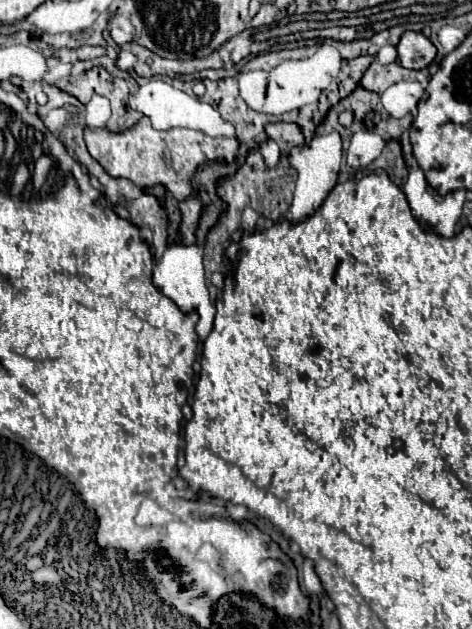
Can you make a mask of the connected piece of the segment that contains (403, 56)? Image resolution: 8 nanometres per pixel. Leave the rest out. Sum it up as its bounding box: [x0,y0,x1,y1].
[399,31,435,69]

